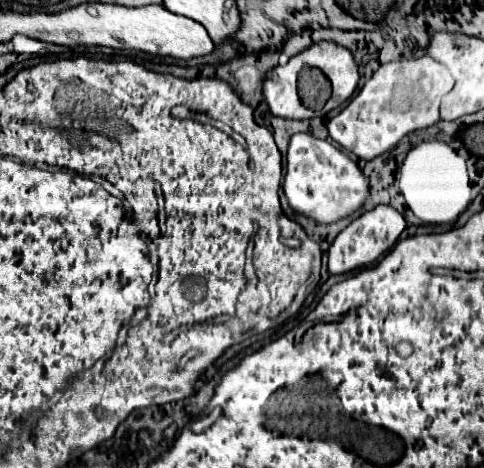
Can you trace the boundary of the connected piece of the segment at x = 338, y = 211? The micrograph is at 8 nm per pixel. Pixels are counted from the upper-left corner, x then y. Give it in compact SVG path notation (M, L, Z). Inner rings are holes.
M297 133L291 137L287 151L283 191L295 213L305 215L321 225L329 225L353 215L359 207L365 205L369 197L369 181L359 165L341 149L309 133Z

